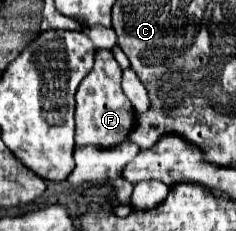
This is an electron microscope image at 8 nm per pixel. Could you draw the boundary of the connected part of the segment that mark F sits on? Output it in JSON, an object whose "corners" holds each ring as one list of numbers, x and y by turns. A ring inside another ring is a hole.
{"corners":[[97,50,93,70,83,78,77,90,77,132,75,144,95,144,101,148,109,148,129,136,133,130,135,110,121,88,121,68,115,62,111,50]]}

